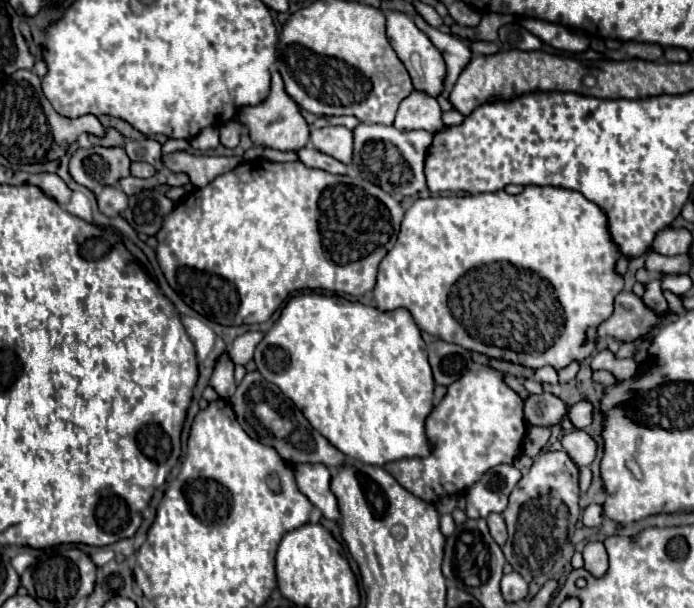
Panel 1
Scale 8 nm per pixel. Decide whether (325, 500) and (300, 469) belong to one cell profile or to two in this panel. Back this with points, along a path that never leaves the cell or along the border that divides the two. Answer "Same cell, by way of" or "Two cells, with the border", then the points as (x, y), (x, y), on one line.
Same cell, by way of (315, 496)

